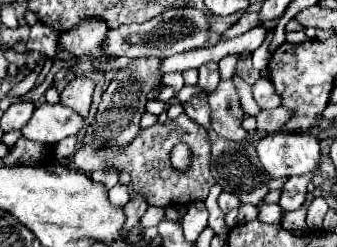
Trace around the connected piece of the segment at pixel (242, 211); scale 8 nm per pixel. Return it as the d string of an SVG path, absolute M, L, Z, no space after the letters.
M242 204L238 209L238 220L240 223L247 223L258 217L258 207L251 204Z

